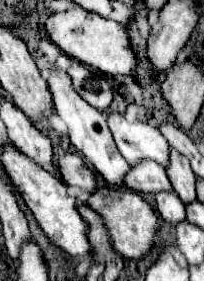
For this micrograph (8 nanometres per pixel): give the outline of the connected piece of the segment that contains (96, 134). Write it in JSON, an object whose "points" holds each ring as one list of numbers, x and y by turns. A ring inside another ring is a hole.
{"points":[[49,65,49,79,47,79,47,83,49,83,49,89,53,93,55,111,65,121,65,125,69,129,69,139,75,145,75,149,87,159,87,163,99,175,103,175,103,179,107,183,123,185,123,175,129,171,129,163,123,159,123,155,115,147,113,135,111,135,107,123,105,123,105,115,101,111,97,111,95,107,91,107,77,91,73,91,69,75,65,71,59,71,55,65]]}

